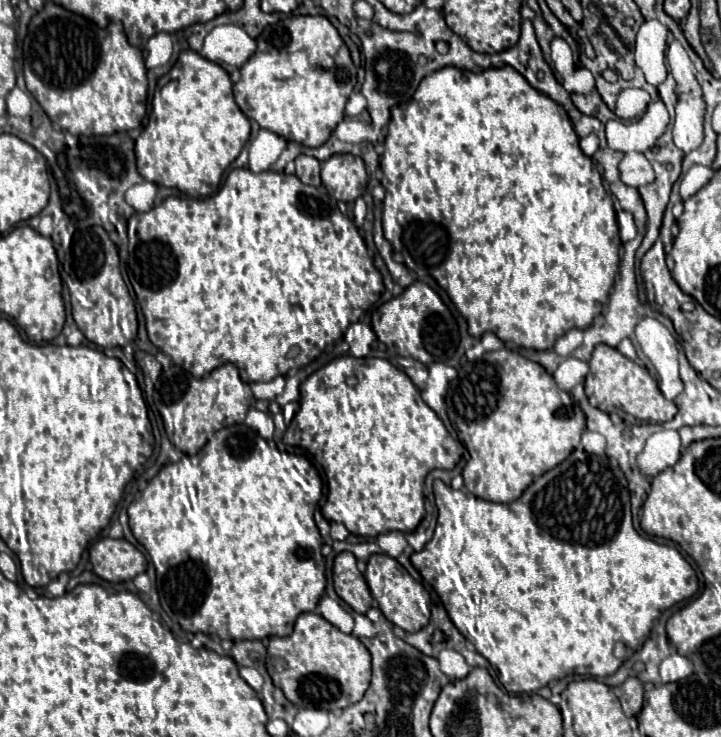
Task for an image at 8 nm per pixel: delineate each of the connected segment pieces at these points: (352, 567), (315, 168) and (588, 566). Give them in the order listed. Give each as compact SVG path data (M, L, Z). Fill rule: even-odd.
M340 552L334 558L334 590L336 594L358 614L366 614L374 598L364 580L364 574L356 566L352 552Z
M300 154L296 158L296 176L308 186L320 186L320 162L312 156Z
M578 446L562 464L534 480L524 494L510 502L510 504L496 504L488 502L482 498L476 498L464 490L454 490L452 486L444 484L442 480L434 482L434 496L436 496L436 507L438 519L436 530L432 540L420 550L412 554L412 566L422 574L426 582L432 584L432 588L438 592L450 620L456 624L456 628L462 632L466 640L470 640L476 650L492 664L492 668L498 672L500 684L510 692L510 694L520 694L520 692L536 692L542 686L546 686L552 680L560 680L564 676L580 674L580 676L612 676L622 660L614 658L612 646L616 642L624 642L628 648L628 654L634 654L636 650L642 648L644 640L650 634L650 628L654 620L670 606L692 598L698 592L698 576L694 568L686 562L686 558L674 548L666 544L658 544L654 540L648 540L640 536L634 526L632 526L632 512L630 512L630 492L628 492L628 482L624 478L624 472L620 470L618 462L608 458L608 456L592 456L584 452L582 446Z

